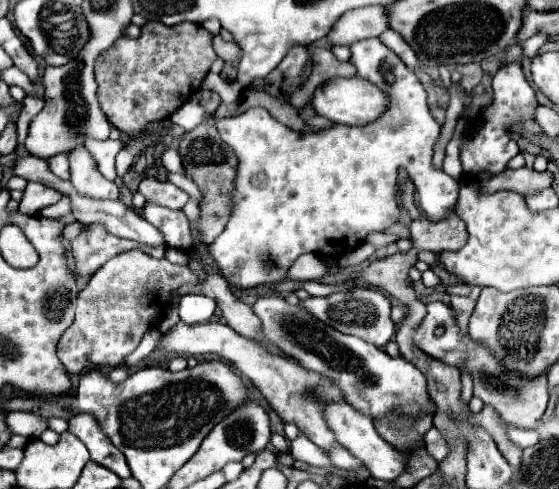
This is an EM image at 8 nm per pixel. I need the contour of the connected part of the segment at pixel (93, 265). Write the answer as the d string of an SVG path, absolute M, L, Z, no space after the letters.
M92 224L76 240L72 240L72 256L76 260L76 274L90 276L112 256L132 250L132 248L144 248L150 256L162 258L168 246L152 246L152 248L148 246L146 248L144 244L108 234L102 224Z

